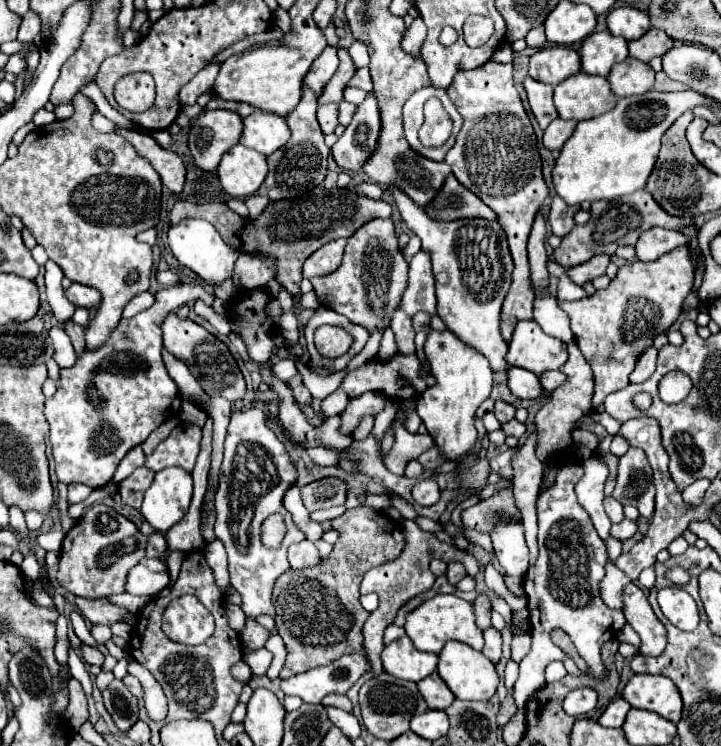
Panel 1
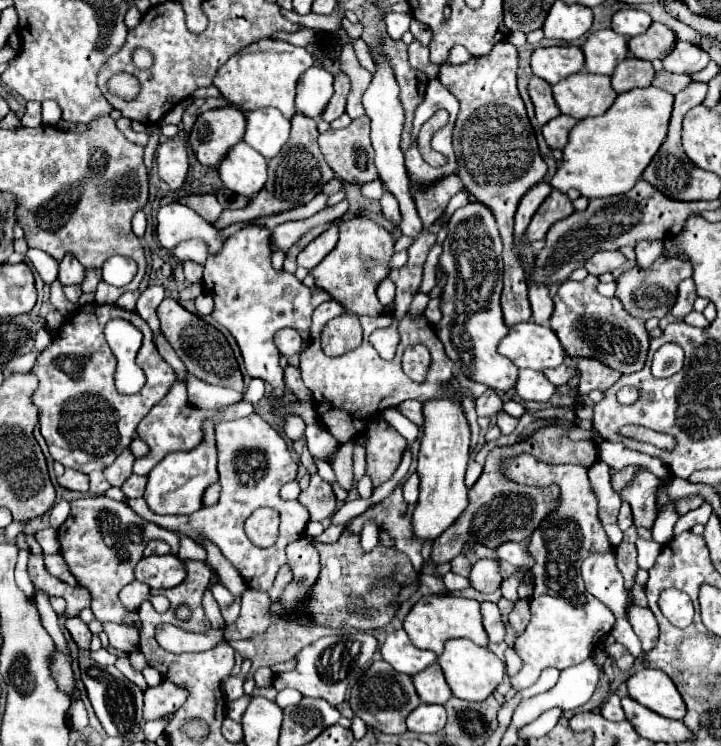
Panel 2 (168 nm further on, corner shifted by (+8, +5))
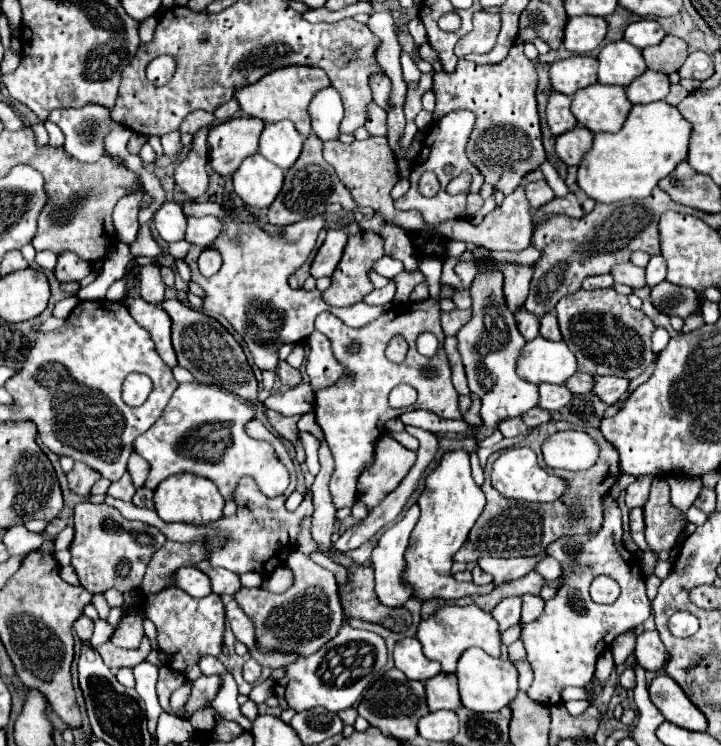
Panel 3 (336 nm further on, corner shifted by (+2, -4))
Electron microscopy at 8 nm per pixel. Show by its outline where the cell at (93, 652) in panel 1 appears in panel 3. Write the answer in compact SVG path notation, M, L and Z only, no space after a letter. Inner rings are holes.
M80 616L76 622L74 622L74 630L76 630L76 634L80 636L80 640L82 642L86 642L86 640L90 640L90 636L92 636L92 630L94 630L94 622L88 618L88 616Z

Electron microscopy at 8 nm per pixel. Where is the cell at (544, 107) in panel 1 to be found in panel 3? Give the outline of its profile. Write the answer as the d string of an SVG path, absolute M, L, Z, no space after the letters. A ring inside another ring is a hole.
M560 92L550 94L546 116L548 116L550 130L556 136L560 136L560 134L564 134L568 130L574 130L578 126L578 120L570 112L570 102L572 102L572 98L566 96L566 94L560 94Z

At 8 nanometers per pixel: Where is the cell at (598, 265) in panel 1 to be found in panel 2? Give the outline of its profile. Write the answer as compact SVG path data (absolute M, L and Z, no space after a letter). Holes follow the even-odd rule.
M598 251L590 259L586 259L584 269L592 275L602 275L602 273L608 273L608 271L622 267L624 261L626 261L624 255L618 251Z

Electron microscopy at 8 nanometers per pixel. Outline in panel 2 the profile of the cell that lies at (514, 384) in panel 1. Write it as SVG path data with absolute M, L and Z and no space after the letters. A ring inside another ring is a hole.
M520 369L514 391L528 401L548 401L554 393L554 385L540 371Z

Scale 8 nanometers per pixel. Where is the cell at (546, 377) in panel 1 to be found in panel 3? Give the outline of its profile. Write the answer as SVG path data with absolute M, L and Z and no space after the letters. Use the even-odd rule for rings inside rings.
M576 372L576 374L566 382L566 388L568 388L572 394L588 394L588 392L592 392L592 388L594 388L594 378L592 378L590 374Z

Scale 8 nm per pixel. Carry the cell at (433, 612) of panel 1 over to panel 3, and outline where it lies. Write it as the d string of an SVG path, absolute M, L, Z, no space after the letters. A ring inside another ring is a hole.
M476 604L470 606L444 606L428 620L422 620L418 626L418 640L424 646L424 656L428 660L436 660L442 664L442 672L456 672L456 664L460 654L470 648L478 646L494 658L500 658L500 632L498 622L490 612L480 610Z

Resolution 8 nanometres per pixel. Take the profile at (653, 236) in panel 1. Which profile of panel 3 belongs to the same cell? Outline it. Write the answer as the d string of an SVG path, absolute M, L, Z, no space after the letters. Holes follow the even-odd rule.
M652 256L648 266L646 266L646 282L650 288L660 284L666 278L666 268L664 268L664 258L662 256Z

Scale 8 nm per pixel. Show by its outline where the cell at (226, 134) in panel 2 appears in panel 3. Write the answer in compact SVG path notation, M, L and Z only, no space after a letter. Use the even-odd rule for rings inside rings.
M232 118L210 128L210 166L220 176L232 176L244 158L258 152L262 130L264 122L260 118Z

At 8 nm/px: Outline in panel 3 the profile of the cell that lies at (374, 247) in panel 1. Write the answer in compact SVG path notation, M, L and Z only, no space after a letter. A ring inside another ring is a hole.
M356 232L354 236L350 236L348 244L346 244L346 250L344 250L344 256L336 268L336 272L332 274L332 286L322 294L324 300L330 304L330 306L352 306L356 302L360 302L368 292L374 290L372 282L368 280L368 270L372 268L372 264L384 256L384 240L380 234L376 232ZM360 292L362 298L356 298Z

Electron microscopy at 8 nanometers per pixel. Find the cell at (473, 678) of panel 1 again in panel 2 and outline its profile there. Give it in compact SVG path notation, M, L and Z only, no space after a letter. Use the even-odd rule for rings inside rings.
M450 639L448 643L444 643L444 653L436 659L436 663L442 667L452 695L466 701L486 699L504 677L504 663L486 647L482 649L468 639Z

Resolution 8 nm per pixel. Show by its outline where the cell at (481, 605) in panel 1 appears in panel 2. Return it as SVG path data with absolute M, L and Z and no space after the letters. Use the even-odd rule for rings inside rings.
M480 559L470 575L470 585L480 591L480 593L494 593L496 589L500 589L500 583L502 583L502 573L500 573L500 567L490 561L490 559Z

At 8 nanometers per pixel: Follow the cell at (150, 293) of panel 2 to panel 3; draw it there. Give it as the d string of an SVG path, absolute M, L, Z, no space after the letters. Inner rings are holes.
M142 266L138 272L138 284L142 298L150 304L160 304L164 298L164 282L158 266Z

